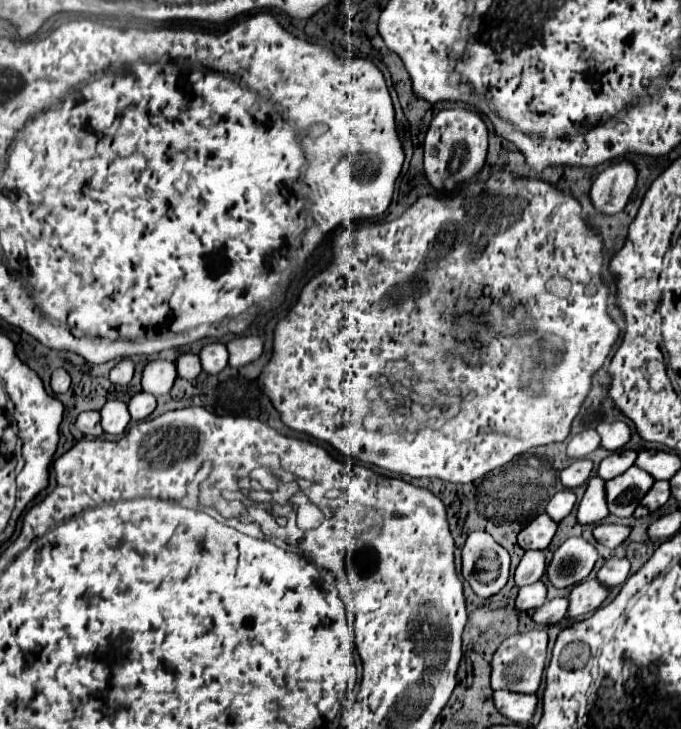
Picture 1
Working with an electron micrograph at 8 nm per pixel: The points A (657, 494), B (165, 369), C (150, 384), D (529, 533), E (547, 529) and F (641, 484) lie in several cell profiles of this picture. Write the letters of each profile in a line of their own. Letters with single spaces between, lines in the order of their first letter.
A
B C
D E
F

